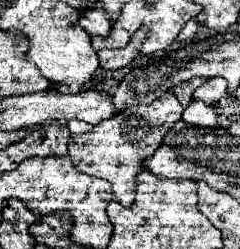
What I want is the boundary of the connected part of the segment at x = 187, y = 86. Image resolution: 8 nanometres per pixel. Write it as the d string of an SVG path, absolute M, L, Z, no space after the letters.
M191 79L191 81L181 83L181 85L177 85L177 87L173 89L173 93L177 95L177 99L179 99L179 103L181 103L183 107L189 105L189 98L192 100L195 89L199 87L202 82L201 79Z

